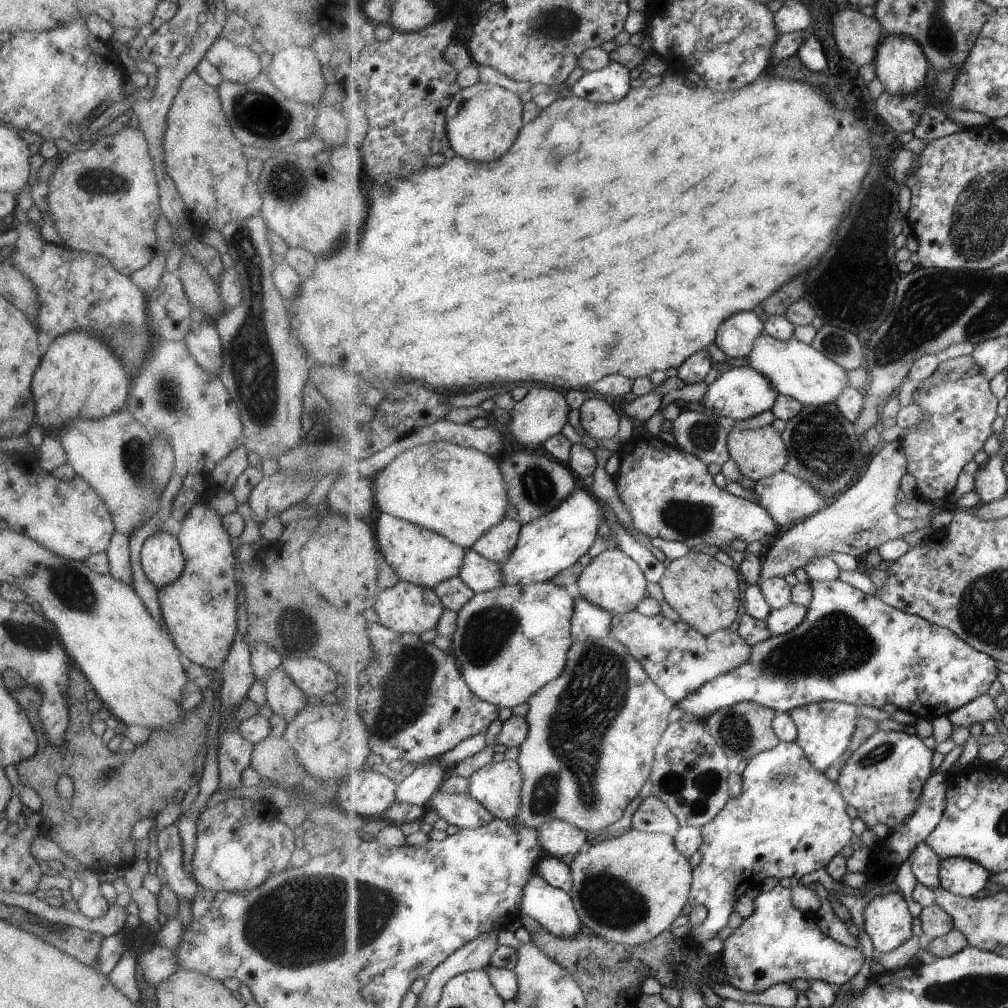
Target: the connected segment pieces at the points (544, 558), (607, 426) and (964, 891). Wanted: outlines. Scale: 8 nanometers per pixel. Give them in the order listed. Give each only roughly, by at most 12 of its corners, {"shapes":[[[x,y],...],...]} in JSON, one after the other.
{"shapes":[[[587,489],[523,525],[503,586],[549,581],[595,544]],[[587,399],[580,424],[599,440],[617,436],[621,418],[610,399]],[[963,857],[942,859],[942,888],[973,897],[993,873]]]}

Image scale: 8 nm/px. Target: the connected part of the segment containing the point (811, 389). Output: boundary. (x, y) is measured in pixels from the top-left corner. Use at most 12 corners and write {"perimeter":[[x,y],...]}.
{"perimeter":[[758,338],[748,363],[781,395],[825,406],[847,369],[795,338]]}

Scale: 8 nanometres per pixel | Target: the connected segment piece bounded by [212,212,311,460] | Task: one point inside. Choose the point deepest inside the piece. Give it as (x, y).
(264, 368)

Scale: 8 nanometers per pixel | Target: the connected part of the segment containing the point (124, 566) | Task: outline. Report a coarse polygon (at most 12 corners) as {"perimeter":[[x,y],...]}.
{"perimeter":[[113,533],[104,550],[108,573],[131,588],[129,536]]}

